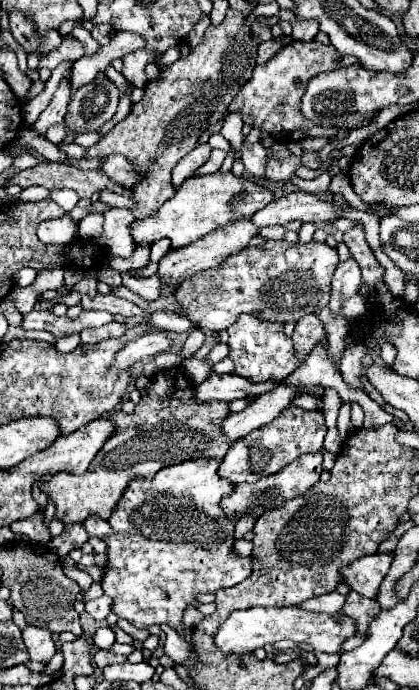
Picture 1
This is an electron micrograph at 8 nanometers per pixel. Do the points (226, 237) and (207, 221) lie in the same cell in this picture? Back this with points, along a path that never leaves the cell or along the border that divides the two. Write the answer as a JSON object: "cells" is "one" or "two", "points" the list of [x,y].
{"cells":"two","points":[[171,249],[187,247],[189,244],[203,239],[203,236],[210,235],[211,232],[218,231],[219,228],[235,223],[237,220],[251,219]]}

